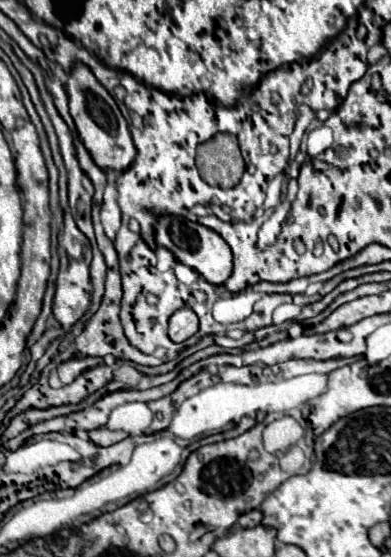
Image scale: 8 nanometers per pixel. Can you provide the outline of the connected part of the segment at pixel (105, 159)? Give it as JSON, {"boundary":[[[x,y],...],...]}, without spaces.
{"boundary":[[[77,64],[71,70],[71,74],[67,78],[67,84],[65,84],[65,90],[67,90],[67,96],[69,96],[69,112],[75,120],[79,138],[83,140],[83,144],[85,144],[87,152],[91,154],[93,162],[103,172],[121,174],[121,172],[129,170],[135,162],[137,148],[133,144],[129,124],[123,118],[115,98],[109,96],[109,92],[105,92],[105,88],[101,88],[99,80],[83,64]]]}

